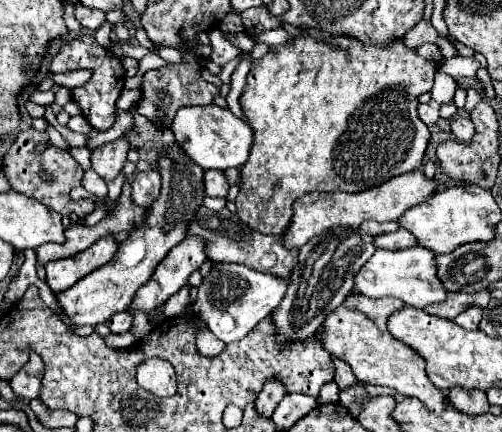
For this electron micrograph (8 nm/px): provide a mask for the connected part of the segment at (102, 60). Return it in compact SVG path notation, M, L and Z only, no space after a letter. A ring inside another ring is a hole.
M81 35L81 37L75 37L75 39L69 39L61 49L59 53L53 55L51 59L51 65L49 65L49 71L53 73L67 73L67 71L75 71L75 69L87 69L91 71L91 79L81 85L81 87L75 87L71 91L71 99L75 103L79 103L81 107L81 113L83 117L89 121L89 125L95 129L95 131L107 131L113 127L115 123L115 117L117 117L117 107L115 107L115 101L119 99L121 91L123 91L123 81L125 81L125 71L123 71L123 65L121 65L121 59L115 57L113 51L109 49L87 49L91 45L97 45L95 37L91 35Z

